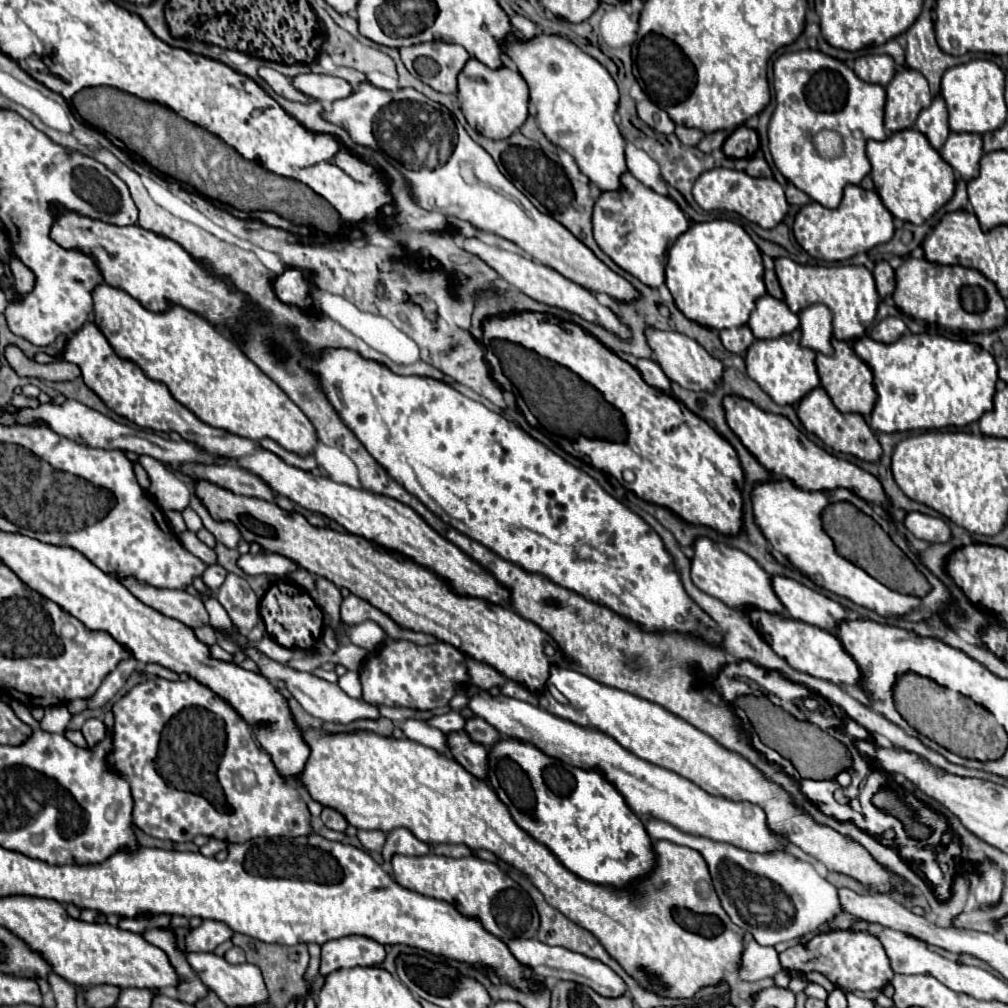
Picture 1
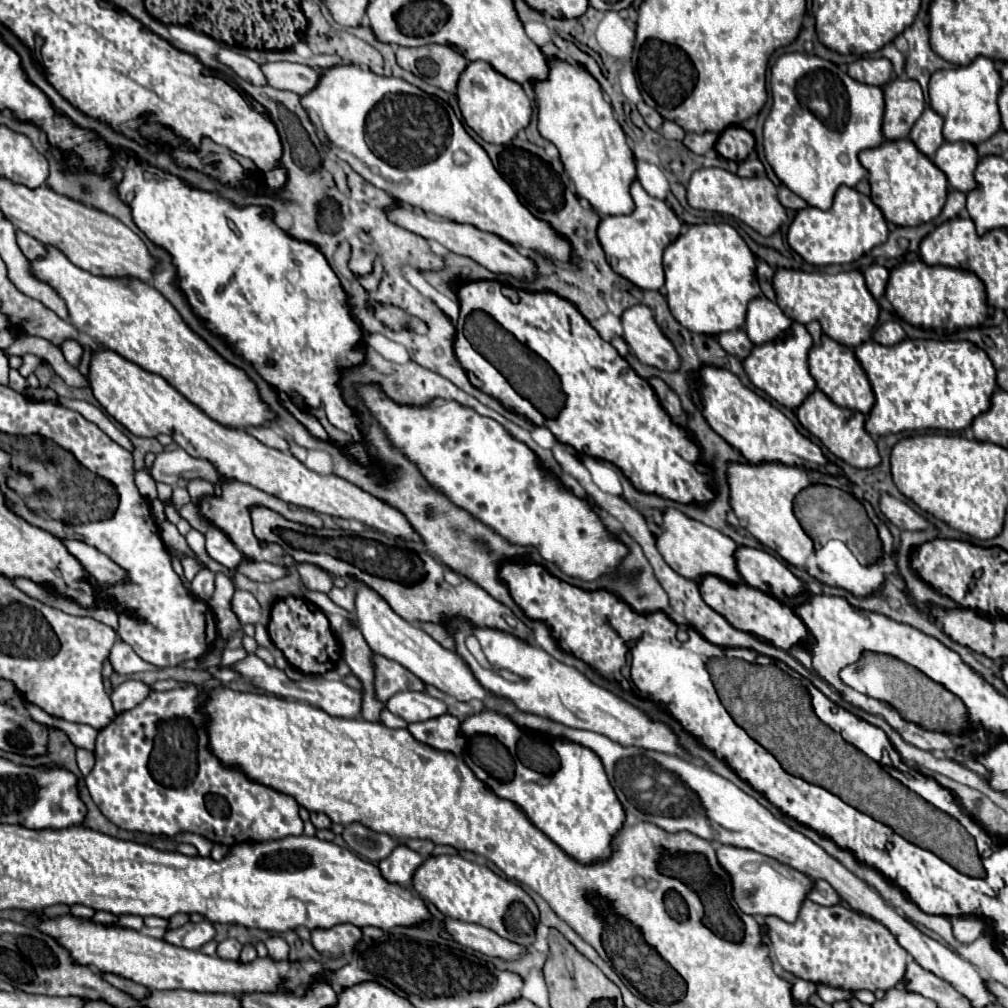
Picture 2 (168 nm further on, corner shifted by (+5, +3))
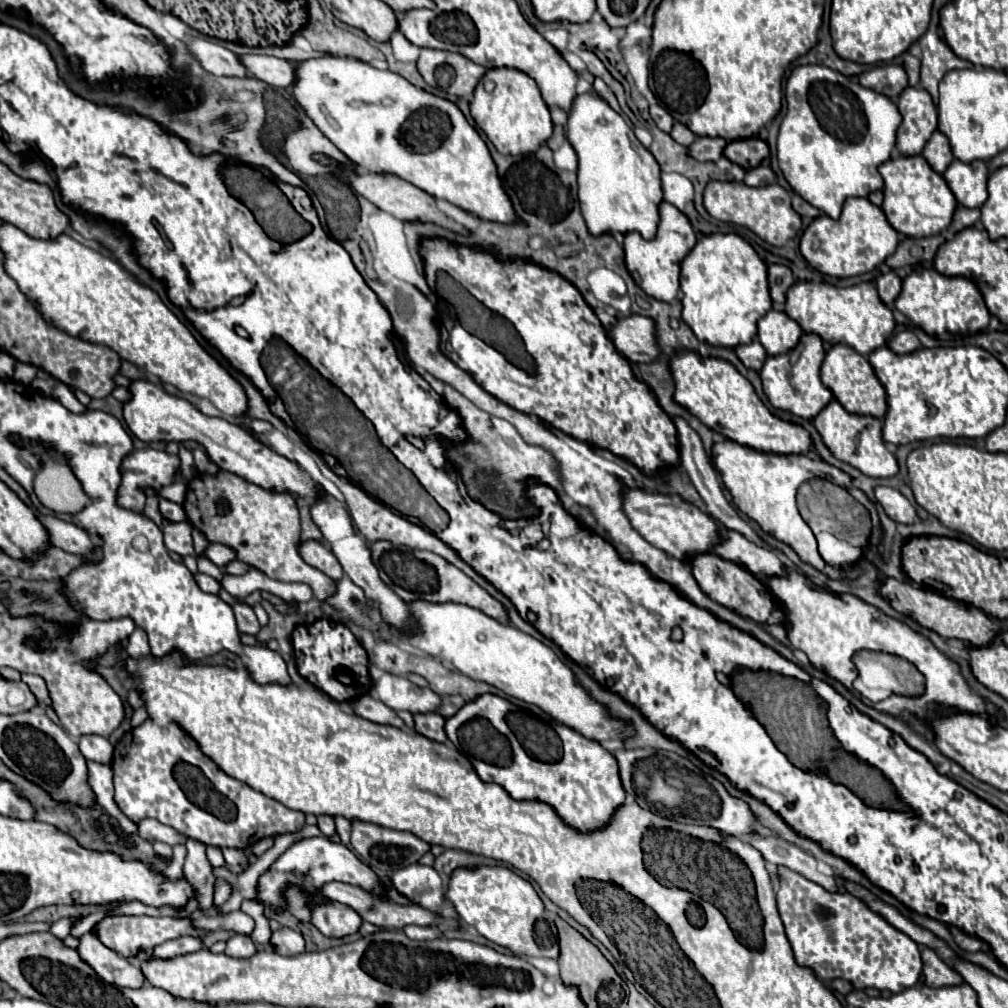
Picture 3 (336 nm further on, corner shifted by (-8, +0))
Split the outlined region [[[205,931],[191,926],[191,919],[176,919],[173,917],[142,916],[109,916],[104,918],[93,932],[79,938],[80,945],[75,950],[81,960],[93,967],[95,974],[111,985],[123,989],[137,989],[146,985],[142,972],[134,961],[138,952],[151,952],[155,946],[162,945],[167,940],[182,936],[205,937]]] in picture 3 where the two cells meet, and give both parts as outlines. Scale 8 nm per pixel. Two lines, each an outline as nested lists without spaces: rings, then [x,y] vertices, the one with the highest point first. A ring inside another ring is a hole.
[[[109,916],[104,918],[93,930],[98,939],[110,950],[135,960],[138,952],[151,952],[155,946],[162,945],[167,940],[181,938],[182,936],[205,937],[205,931],[197,930],[191,926],[191,919],[176,919],[173,917],[142,916]]]
[[[86,933],[79,941],[80,945],[75,950],[81,960],[93,967],[95,974],[98,974],[103,982],[123,989],[137,989],[146,985],[137,963],[104,946],[96,933]]]

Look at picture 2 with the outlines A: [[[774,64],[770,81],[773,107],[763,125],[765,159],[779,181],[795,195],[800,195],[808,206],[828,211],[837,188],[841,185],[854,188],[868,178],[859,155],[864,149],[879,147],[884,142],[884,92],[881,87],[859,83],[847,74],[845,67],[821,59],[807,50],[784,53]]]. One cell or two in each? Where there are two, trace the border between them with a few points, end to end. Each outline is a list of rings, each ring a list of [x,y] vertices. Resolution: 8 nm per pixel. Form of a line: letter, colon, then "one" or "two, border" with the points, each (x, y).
A: one

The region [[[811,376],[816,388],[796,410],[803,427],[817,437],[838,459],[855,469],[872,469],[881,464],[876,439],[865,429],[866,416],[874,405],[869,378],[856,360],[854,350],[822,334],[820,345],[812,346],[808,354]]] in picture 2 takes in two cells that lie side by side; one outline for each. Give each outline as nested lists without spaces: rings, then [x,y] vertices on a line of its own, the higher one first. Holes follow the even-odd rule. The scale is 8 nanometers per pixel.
[[[822,334],[820,345],[814,345],[809,350],[808,365],[811,376],[815,379],[816,388],[823,391],[835,405],[860,411],[860,413],[868,416],[874,405],[873,388],[865,370],[856,360],[852,348],[845,347],[845,345],[841,345],[841,343],[837,343],[837,341],[833,341],[827,335]]]
[[[815,391],[805,399],[796,410],[797,419],[803,427],[817,437],[827,449],[838,459],[855,467],[855,469],[872,469],[881,464],[881,457],[877,451],[876,439],[865,429],[866,415],[853,409],[835,405],[823,391]]]

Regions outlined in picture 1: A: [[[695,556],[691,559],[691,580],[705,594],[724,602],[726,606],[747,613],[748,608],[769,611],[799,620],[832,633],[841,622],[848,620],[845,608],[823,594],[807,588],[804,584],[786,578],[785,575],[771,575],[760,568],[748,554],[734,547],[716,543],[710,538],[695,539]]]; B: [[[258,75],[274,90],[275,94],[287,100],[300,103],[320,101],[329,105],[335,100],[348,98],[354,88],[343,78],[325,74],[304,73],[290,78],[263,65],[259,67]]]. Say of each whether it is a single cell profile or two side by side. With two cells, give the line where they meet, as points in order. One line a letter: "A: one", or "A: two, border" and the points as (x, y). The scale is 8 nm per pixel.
A: two, border (771, 575), (770, 586), (787, 616)
B: two, border (291, 78), (291, 83), (297, 89), (310, 95), (315, 100)

